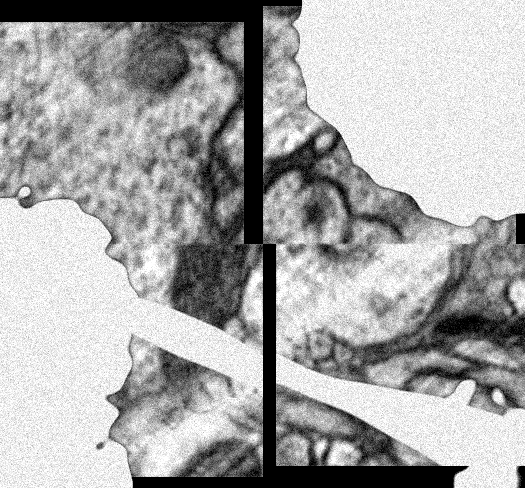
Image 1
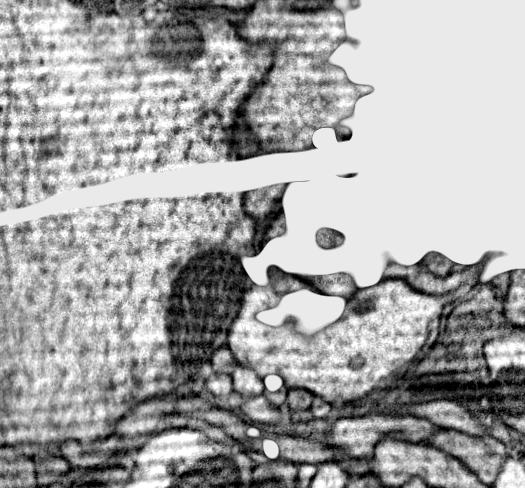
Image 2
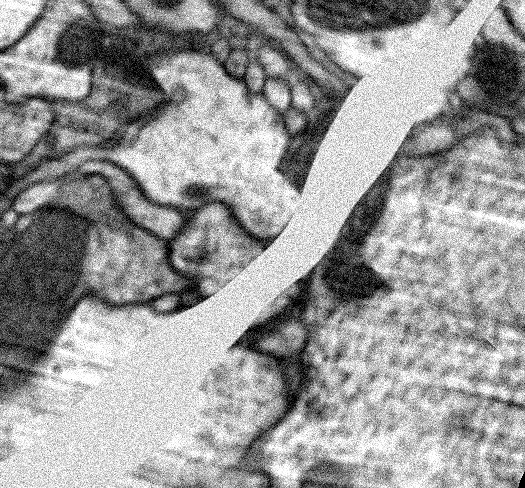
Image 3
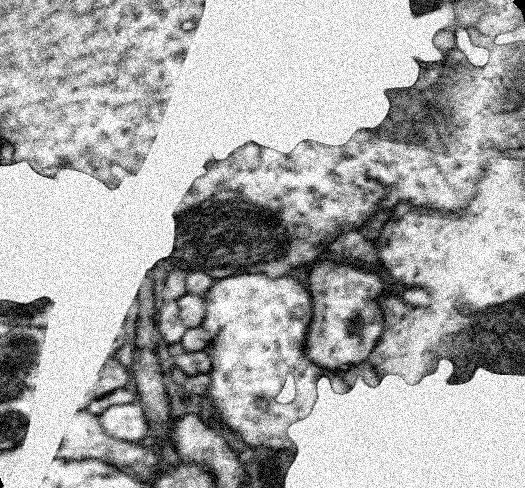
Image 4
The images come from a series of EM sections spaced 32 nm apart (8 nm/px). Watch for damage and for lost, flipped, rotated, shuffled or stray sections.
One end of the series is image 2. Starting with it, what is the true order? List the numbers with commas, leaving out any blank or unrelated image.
2, 3, 1, 4

